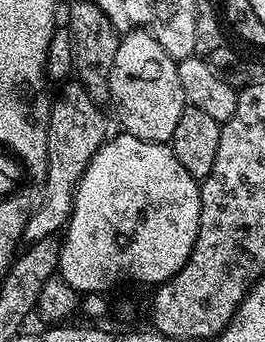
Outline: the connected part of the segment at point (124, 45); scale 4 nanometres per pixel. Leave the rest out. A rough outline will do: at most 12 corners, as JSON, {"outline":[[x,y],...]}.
{"outline":[[125,33],[106,84],[121,131],[169,144],[186,107],[178,61]]}

